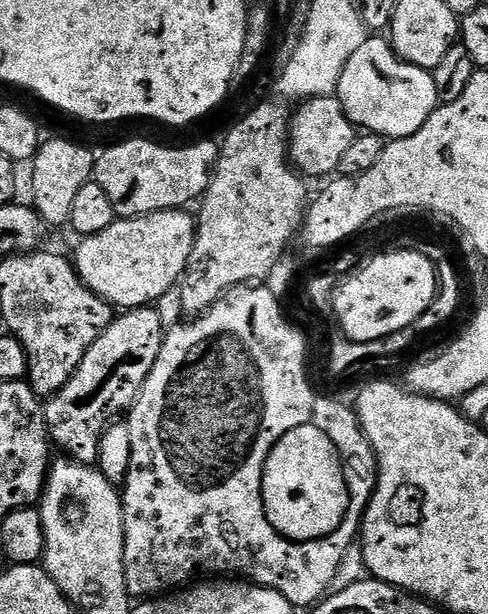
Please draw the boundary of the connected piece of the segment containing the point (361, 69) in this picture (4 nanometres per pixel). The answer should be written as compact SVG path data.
M380 35L369 36L366 43L362 43L362 47L358 47L358 51L354 51L354 55L350 55L350 59L346 63L346 67L342 67L342 79L338 83L336 88L335 96L340 98L342 103L342 111L346 111L346 115L352 120L353 125L356 126L357 130L367 131L369 133L377 133L378 136L385 139L399 139L402 137L409 137L417 133L422 126L426 123L426 119L430 119L432 112L437 109L441 104L438 99L438 87L434 87L434 79L432 78L431 72L422 67L414 67L414 63L406 63L396 54L394 47L392 46L391 40L385 39L384 41Z

